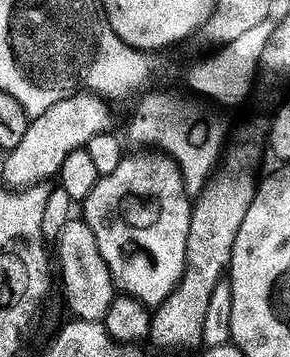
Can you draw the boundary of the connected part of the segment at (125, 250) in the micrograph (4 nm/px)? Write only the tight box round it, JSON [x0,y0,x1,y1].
[83,152,193,310]

